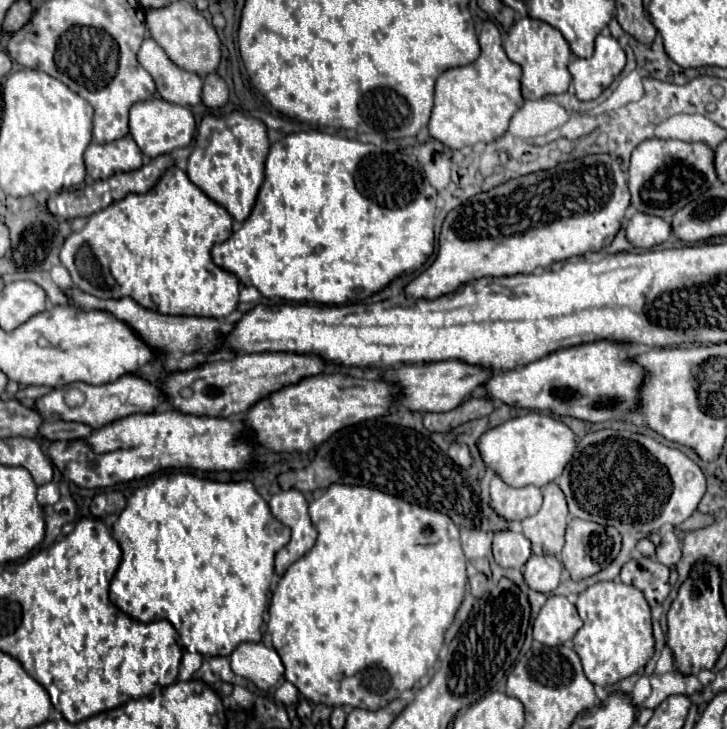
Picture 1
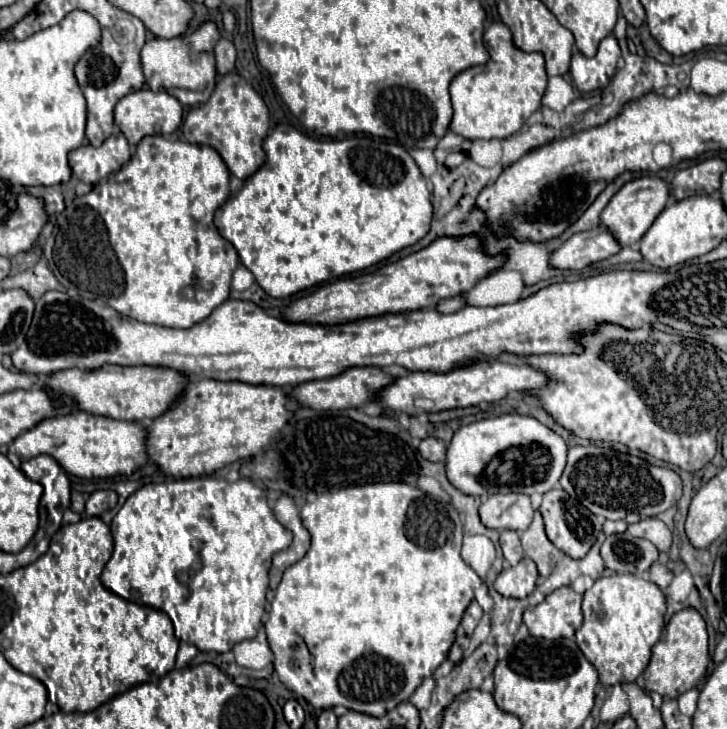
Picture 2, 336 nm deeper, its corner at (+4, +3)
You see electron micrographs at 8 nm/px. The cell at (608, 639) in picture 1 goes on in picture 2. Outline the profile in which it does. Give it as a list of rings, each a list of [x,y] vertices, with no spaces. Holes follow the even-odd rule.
[[[623,573],[599,577],[583,595],[585,621],[577,629],[577,645],[595,665],[599,681],[605,687],[635,681],[651,659],[651,649],[665,627],[665,595],[653,583],[639,575]]]

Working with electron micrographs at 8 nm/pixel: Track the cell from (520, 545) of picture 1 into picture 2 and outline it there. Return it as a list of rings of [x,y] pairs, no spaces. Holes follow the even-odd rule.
[[[501,531],[501,549],[503,549],[503,555],[509,565],[517,565],[523,559],[519,533],[515,533],[515,531]]]

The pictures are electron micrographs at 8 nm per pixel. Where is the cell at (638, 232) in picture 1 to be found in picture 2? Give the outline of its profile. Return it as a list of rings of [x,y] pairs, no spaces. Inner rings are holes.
[[[599,225],[595,229],[569,237],[557,251],[551,253],[549,263],[555,269],[579,271],[615,255],[619,249],[621,247],[615,237],[611,237],[611,233],[607,233],[607,229]]]

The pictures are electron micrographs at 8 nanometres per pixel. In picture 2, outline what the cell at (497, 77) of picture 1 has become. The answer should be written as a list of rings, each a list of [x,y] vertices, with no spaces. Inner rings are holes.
[[[493,23],[485,35],[483,35],[491,59],[485,65],[477,65],[471,69],[461,71],[453,81],[451,81],[451,103],[455,109],[451,131],[465,139],[505,139],[513,133],[517,133],[525,121],[541,107],[541,97],[547,89],[547,73],[545,73],[545,59],[543,53],[525,53],[513,43],[513,35],[505,23]]]

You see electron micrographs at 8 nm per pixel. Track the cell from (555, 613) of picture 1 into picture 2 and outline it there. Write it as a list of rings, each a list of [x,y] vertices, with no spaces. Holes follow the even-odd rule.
[[[559,587],[545,597],[543,603],[531,607],[523,615],[523,623],[533,637],[573,639],[579,627],[581,595],[571,587]]]

